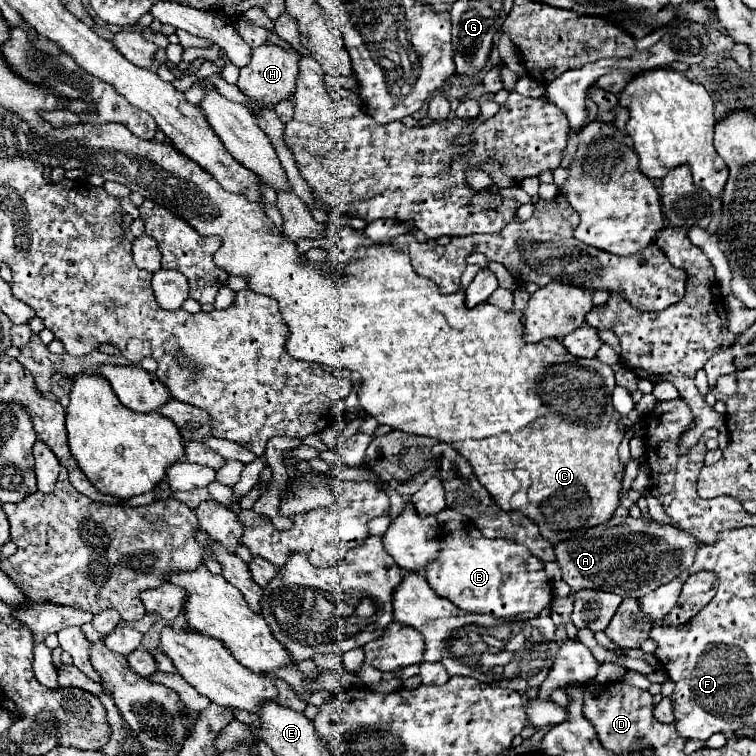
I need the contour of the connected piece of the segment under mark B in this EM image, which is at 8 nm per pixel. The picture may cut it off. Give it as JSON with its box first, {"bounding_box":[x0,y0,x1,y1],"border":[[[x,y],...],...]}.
{"bounding_box":[422,528,554,618],"border":[[[476,528],[452,532],[444,536],[440,544],[442,556],[422,574],[438,596],[448,598],[462,610],[492,614],[496,618],[512,618],[522,612],[540,612],[554,598],[554,588],[544,574],[542,560],[532,556],[524,544],[516,544],[506,538],[488,540]]]}

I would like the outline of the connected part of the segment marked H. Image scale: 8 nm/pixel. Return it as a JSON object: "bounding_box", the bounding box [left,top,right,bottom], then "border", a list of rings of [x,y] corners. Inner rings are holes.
{"bounding_box":[236,44,298,116],"border":[[[264,44],[254,50],[250,64],[240,70],[240,78],[238,78],[236,86],[240,88],[240,92],[244,96],[248,96],[246,108],[250,108],[250,112],[254,116],[258,116],[260,110],[272,108],[274,104],[278,104],[294,94],[296,76],[298,76],[298,52],[286,52],[274,44]]]}

